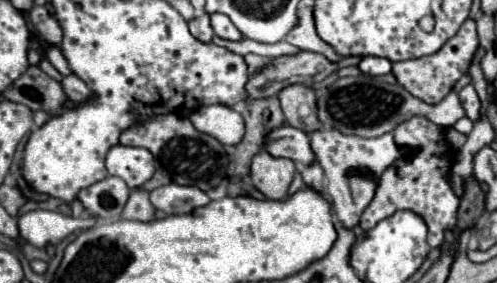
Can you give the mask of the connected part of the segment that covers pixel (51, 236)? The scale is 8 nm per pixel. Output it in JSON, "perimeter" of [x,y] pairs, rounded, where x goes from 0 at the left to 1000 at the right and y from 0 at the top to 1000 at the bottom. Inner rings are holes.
{"perimeter":[[[58,746],[34,774],[38,823],[50,852],[58,852],[70,873],[91,873],[95,859],[119,859],[139,823],[155,809],[179,809],[187,802],[187,774],[179,767],[139,767],[119,746]]]}

